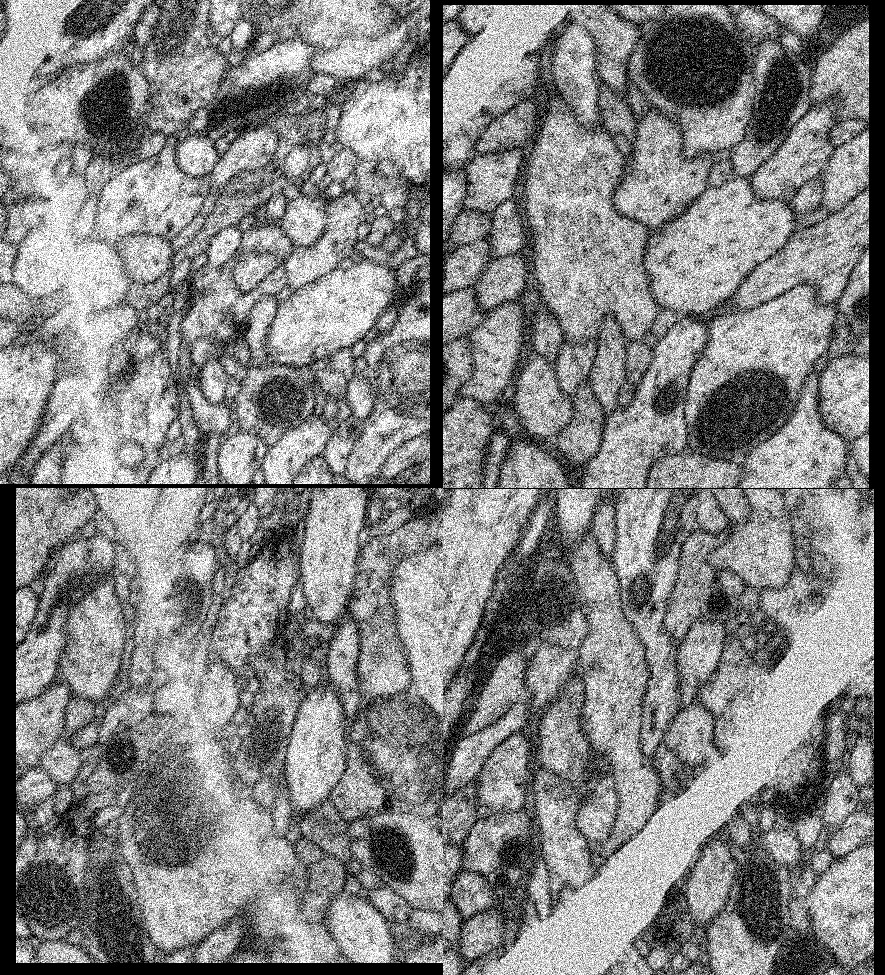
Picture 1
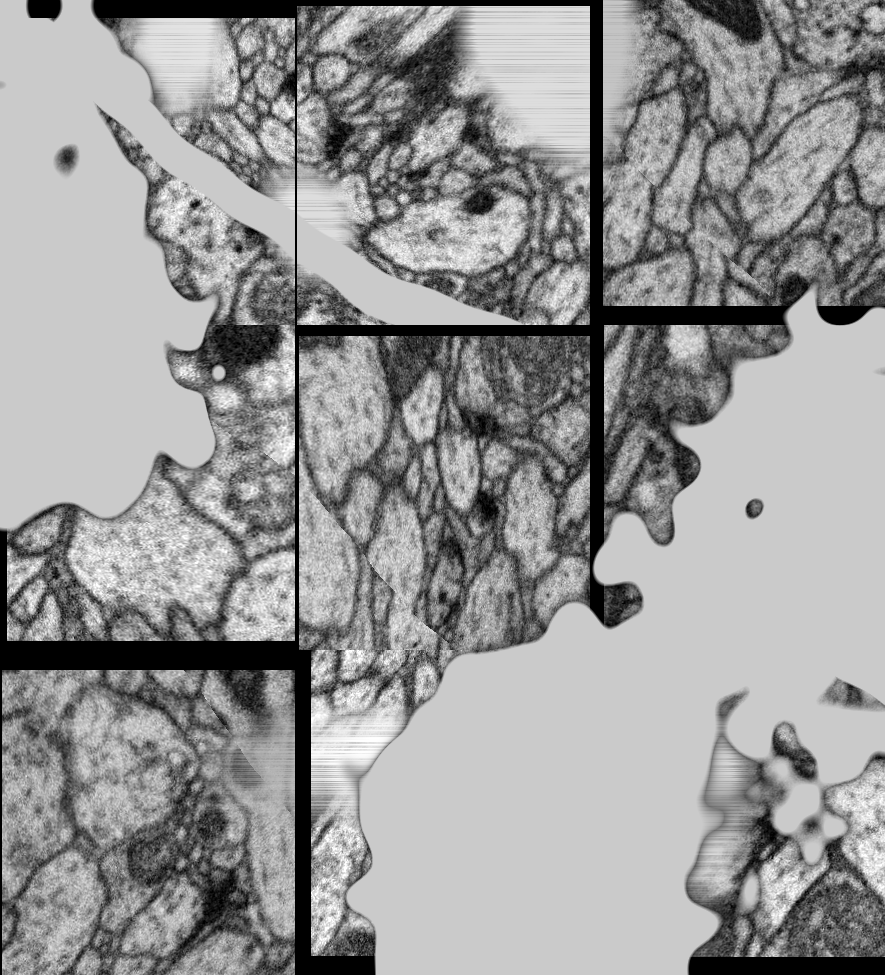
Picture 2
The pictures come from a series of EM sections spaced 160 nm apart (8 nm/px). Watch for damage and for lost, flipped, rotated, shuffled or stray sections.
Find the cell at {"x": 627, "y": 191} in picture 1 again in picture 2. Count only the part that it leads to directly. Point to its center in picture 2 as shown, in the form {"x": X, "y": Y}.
{"x": 264, "y": 480}

